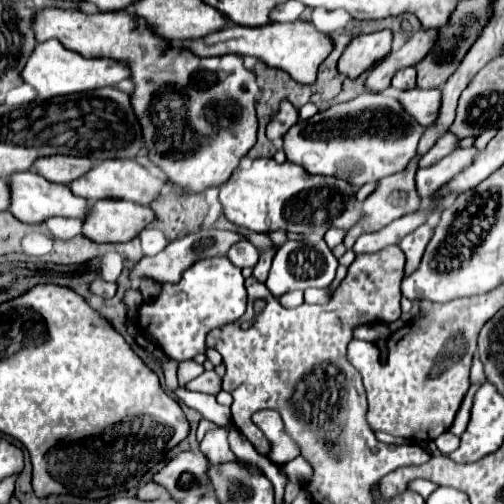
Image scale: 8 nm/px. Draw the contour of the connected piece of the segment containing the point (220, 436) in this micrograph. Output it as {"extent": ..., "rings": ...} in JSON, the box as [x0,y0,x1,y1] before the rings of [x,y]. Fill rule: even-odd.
{"extent":[200,427,262,473],"rings":[[[216,427],[216,429],[210,429],[204,437],[204,441],[200,443],[200,451],[206,453],[206,457],[212,461],[212,463],[238,463],[238,465],[244,465],[248,467],[252,473],[262,473],[260,467],[256,467],[254,463],[248,463],[240,457],[236,457],[232,451],[230,451],[230,445],[228,445],[228,439],[226,439],[226,431],[224,427]]]}

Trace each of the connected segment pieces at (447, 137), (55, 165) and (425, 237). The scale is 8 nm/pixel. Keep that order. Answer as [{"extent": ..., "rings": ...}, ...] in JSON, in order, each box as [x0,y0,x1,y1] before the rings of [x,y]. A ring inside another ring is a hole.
[{"extent":[418,132,458,168],"rings":[[[448,132],[438,139],[436,144],[419,161],[418,168],[429,167],[436,163],[457,147],[458,138]]]},{"extent":[34,155,92,185],"rings":[[[56,155],[56,157],[42,157],[34,163],[36,171],[46,177],[52,183],[70,185],[78,177],[86,175],[92,169],[92,161],[88,157],[68,157],[68,155]]]},{"extent":[400,223,434,277],"rings":[[[424,223],[420,225],[414,233],[406,235],[402,241],[400,241],[400,247],[404,251],[404,255],[408,257],[406,259],[406,269],[404,269],[404,277],[408,277],[410,273],[414,273],[414,269],[420,265],[420,259],[424,255],[424,249],[432,237],[434,229],[430,223]]]}]

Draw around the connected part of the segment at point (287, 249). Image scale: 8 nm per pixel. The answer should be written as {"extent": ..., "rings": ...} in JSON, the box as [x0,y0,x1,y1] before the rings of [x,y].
{"extent":[266,239,338,297],"rings":[[[306,239],[306,241],[286,241],[282,247],[278,247],[272,269],[266,281],[266,287],[274,297],[280,297],[294,289],[308,289],[308,287],[328,287],[336,275],[338,259],[328,249],[326,241],[322,239]]]}

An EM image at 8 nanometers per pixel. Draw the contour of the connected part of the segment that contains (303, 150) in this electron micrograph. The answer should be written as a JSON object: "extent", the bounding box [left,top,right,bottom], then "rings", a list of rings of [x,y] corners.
{"extent":[284,91,424,187],"rings":[[[366,91],[352,101],[332,105],[312,119],[298,121],[284,137],[288,161],[314,175],[340,177],[356,187],[400,173],[416,157],[424,127],[404,111],[396,97]]]}

